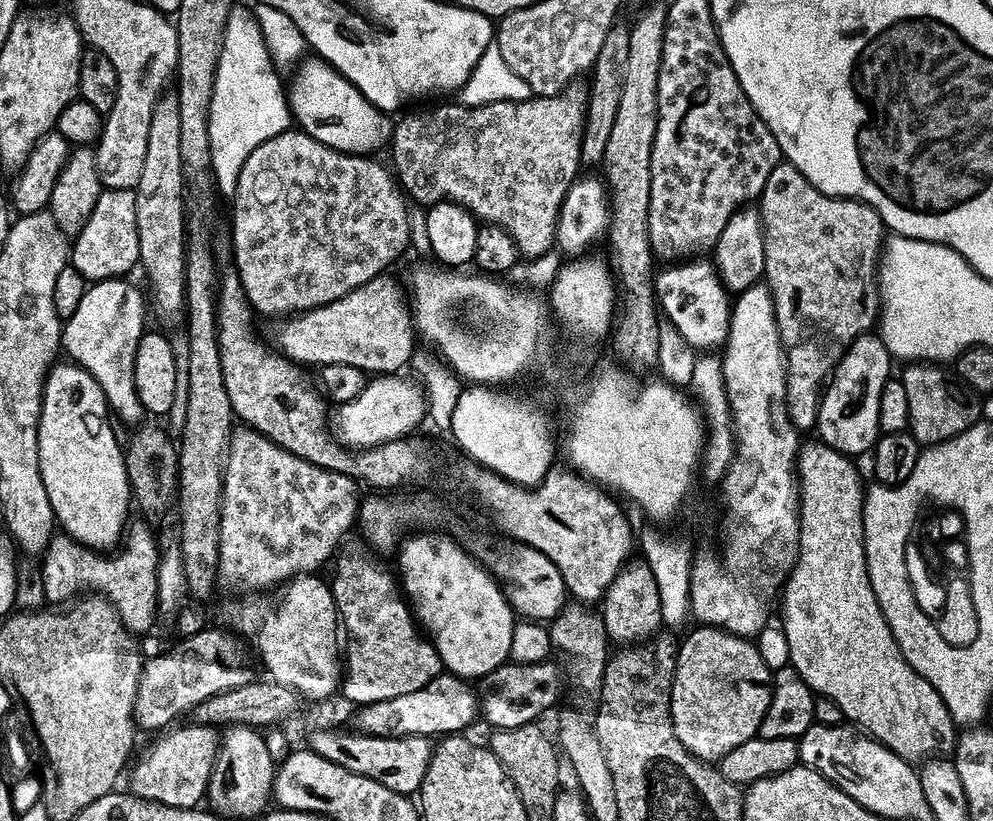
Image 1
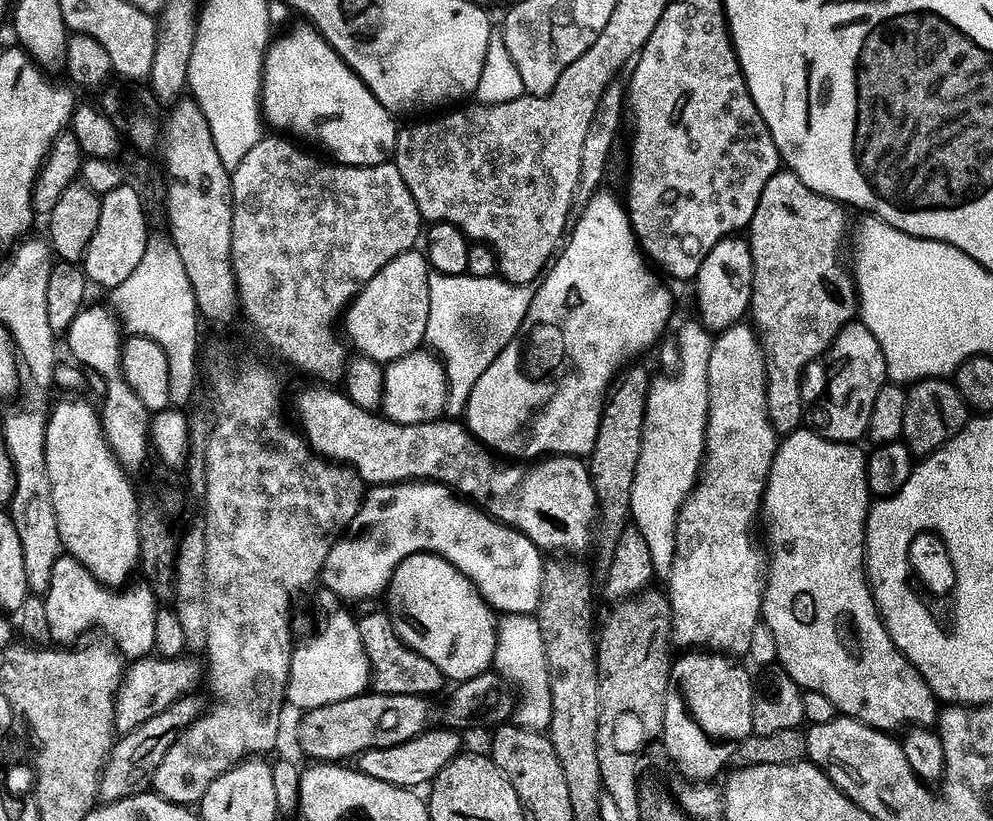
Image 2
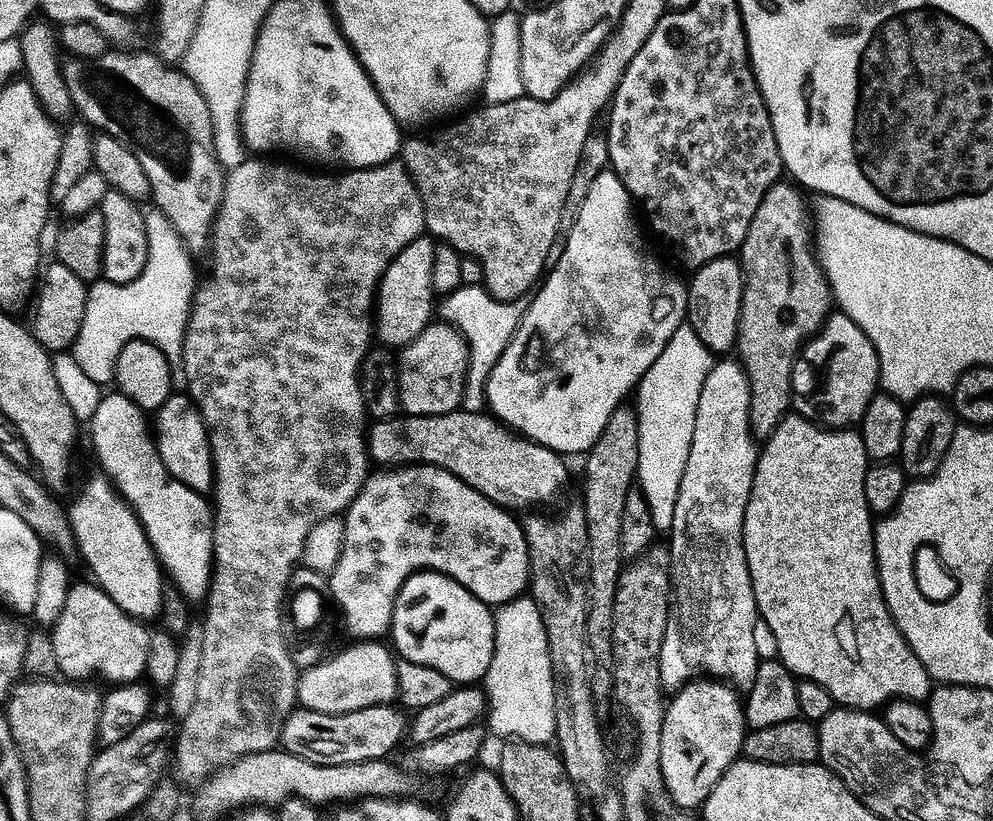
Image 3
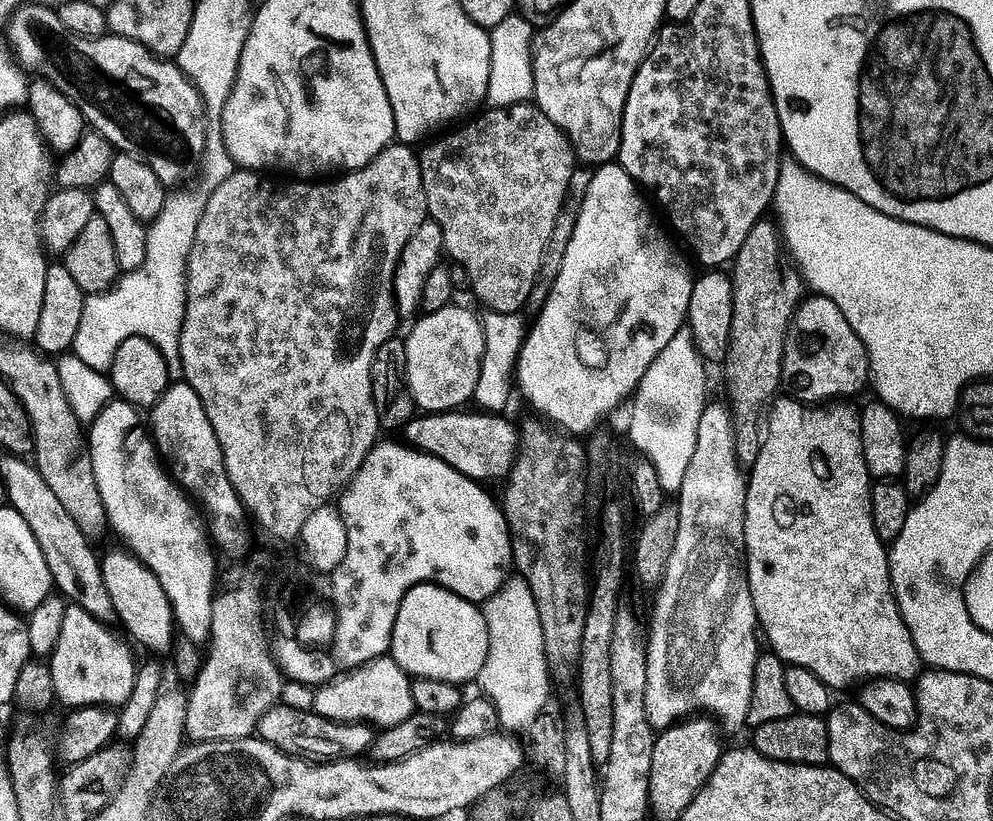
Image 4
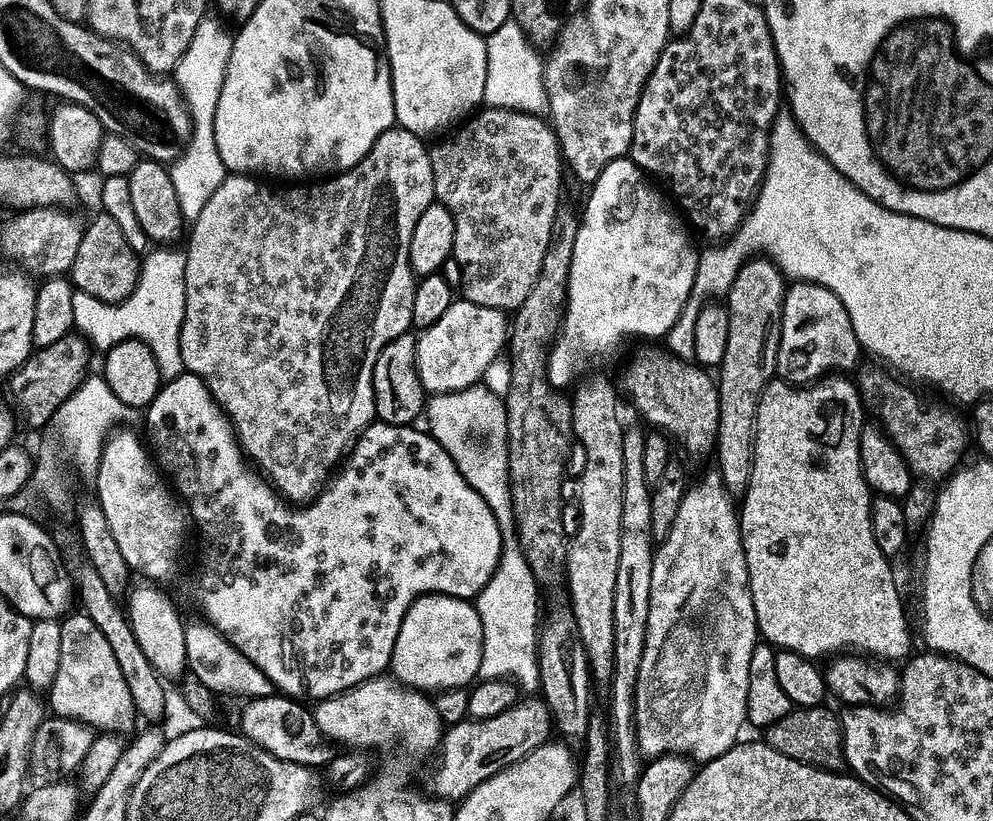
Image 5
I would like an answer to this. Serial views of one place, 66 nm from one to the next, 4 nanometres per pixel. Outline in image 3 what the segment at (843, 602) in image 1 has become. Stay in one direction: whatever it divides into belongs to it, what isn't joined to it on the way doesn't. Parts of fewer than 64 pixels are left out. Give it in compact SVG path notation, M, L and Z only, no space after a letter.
M789 414L774 429L771 436L767 437L765 444L768 445L763 445L760 460L756 463L754 486L744 515L744 546L754 586L756 610L763 627L765 624L776 639L776 648L780 651L778 653L780 663L786 665L792 675L801 681L813 680L830 699L836 700L832 702L839 707L854 708L857 712L875 713L891 704L893 700L927 701L934 691L932 675L926 670L926 666L922 666L918 654L910 650L906 638L902 638L898 626L893 622L890 610L884 601L880 578L876 574L874 517L866 502L866 474L870 467L870 459L861 433L856 430L833 430L816 422L811 424L804 416Z

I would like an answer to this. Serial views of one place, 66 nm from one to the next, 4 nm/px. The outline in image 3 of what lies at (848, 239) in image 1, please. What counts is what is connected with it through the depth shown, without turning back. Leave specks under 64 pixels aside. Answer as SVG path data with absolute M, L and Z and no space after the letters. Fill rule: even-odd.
M781 182L762 198L762 206L758 206L758 214L754 214L754 222L750 222L750 230L746 234L746 242L738 253L740 265L744 267L744 297L742 298L742 314L740 315L740 339L738 341L739 363L744 366L748 376L752 398L750 402L750 418L752 431L757 437L767 438L789 415L792 404L792 375L796 372L796 360L801 359L802 349L834 312L834 297L828 279L820 268L817 249L814 244L814 220L810 215L810 204L804 201L805 193L795 183ZM795 240L800 243L804 253L796 260Z

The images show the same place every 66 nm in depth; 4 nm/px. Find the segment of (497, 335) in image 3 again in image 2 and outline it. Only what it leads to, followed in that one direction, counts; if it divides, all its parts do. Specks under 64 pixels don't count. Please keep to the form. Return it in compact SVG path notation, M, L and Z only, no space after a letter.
M429 271L428 277L430 317L424 341L444 365L449 391L446 412L456 420L465 413L470 391L477 380L486 374L509 342L519 335L526 314L533 305L537 287L512 284L498 276L486 279Z

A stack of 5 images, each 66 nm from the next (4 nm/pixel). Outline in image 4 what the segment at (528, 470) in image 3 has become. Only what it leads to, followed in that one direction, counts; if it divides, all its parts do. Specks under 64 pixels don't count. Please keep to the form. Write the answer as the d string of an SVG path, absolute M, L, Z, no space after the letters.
M457 410L420 414L404 425L403 439L420 452L446 462L458 474L477 482L507 481L516 465L520 451L521 429L511 419L500 414L483 414L481 411Z

